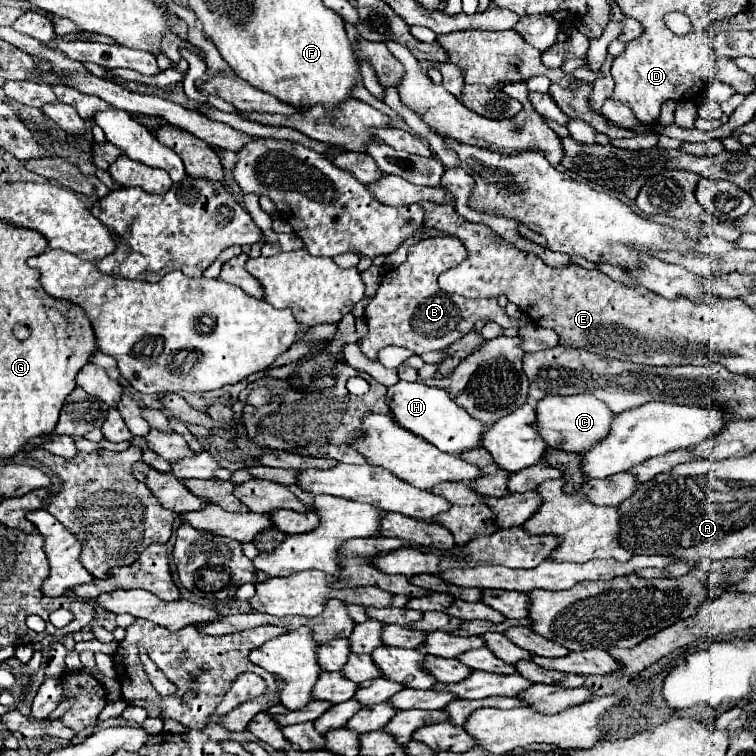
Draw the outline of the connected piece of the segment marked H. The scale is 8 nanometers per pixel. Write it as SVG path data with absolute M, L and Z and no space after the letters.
M397 382L391 386L387 392L387 404L391 408L391 416L397 424L401 424L401 428L407 428L411 434L449 454L461 454L465 450L477 448L481 444L481 434L487 428L479 420L471 418L463 408L459 408L445 390L419 382Z

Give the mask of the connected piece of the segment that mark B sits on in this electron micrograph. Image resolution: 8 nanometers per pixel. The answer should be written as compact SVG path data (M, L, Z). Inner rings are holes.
M431 236L409 246L407 260L399 268L393 268L383 276L377 296L369 302L365 310L363 320L367 324L367 334L359 344L361 352L369 360L377 362L377 354L385 346L409 348L413 354L443 350L467 332L471 332L475 322L481 318L493 318L503 328L519 328L527 324L527 318L511 320L499 308L495 298L467 300L457 294L447 294L439 288L439 274L461 264L465 256L465 246L453 236Z

